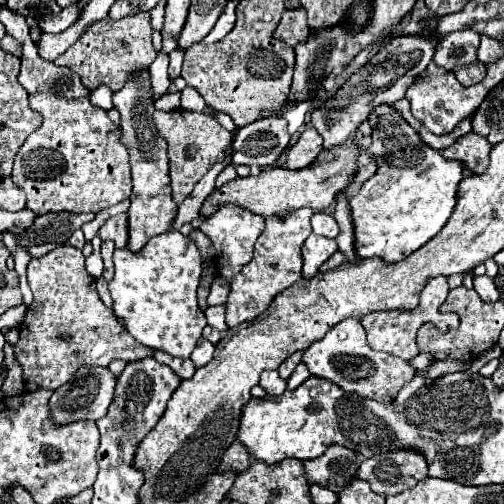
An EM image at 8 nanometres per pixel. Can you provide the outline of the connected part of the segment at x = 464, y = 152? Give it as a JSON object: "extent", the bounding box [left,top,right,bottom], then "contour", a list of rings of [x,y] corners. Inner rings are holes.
{"extent":[442,131,492,173],"contour":[[[474,131],[466,137],[460,137],[454,145],[442,151],[446,159],[456,159],[466,165],[472,173],[482,173],[488,167],[488,153],[492,145],[486,141],[486,137],[478,137]]]}

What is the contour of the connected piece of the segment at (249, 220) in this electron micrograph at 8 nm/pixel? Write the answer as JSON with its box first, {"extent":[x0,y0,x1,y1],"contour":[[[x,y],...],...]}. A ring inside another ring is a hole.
{"extent":[200,205,264,283],"contour":[[[224,205],[212,217],[204,219],[200,231],[212,241],[212,245],[216,249],[216,257],[214,257],[216,275],[230,283],[242,271],[242,267],[252,259],[254,243],[260,237],[260,233],[264,231],[264,219],[260,215],[240,209],[236,205]]]}

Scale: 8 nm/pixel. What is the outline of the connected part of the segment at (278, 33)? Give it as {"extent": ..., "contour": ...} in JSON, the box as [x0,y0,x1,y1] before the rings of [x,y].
{"extent":[274,9,310,47],"contour":[[[286,9],[282,13],[282,19],[274,31],[274,37],[288,43],[290,47],[296,47],[298,41],[304,41],[310,33],[310,27],[306,23],[306,11],[300,9]]]}

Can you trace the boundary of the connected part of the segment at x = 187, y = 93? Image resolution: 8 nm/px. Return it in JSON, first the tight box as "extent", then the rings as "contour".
{"extent":[182,87,210,113],"contour":[[[186,87],[182,91],[182,109],[186,109],[186,111],[200,111],[200,113],[210,111],[206,101],[202,99],[202,95],[196,89],[192,89],[192,87]]]}

